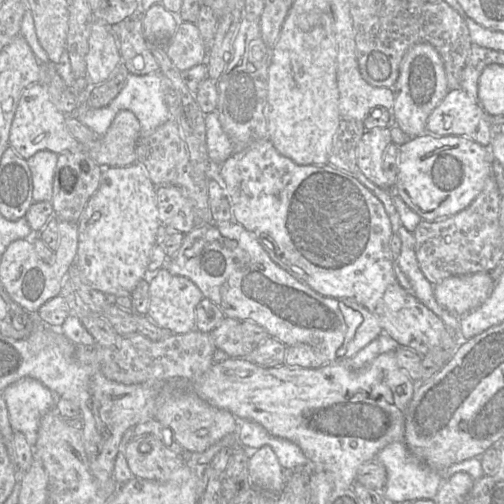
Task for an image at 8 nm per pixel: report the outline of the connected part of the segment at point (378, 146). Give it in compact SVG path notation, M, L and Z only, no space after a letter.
M386 128L365 130L357 146L357 167L375 185L389 190L389 182L383 171L383 156L392 142L391 132Z

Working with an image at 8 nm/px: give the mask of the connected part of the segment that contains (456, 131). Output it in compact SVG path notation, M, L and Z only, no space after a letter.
M461 88L448 90L426 122L431 136L466 137L483 147L490 147L494 129L484 118L483 110Z

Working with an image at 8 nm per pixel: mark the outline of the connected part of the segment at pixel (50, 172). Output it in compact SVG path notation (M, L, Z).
M48 150L39 151L27 160L32 175L33 202L52 202L57 161L58 155Z

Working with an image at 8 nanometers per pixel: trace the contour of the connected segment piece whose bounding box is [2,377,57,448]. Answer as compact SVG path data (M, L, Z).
M25 377L9 385L2 394L13 431L22 432L34 448L42 416L55 407L57 396L40 381Z

